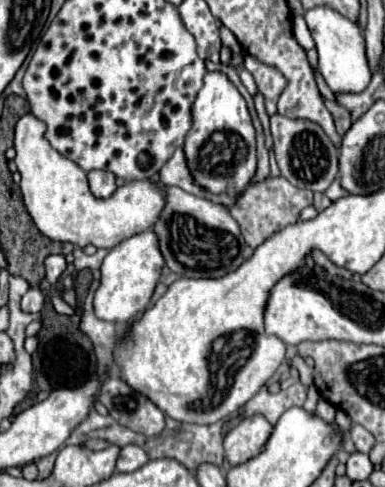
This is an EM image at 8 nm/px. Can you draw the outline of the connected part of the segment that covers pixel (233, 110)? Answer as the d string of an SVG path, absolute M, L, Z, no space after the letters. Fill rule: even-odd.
M207 72L205 84L197 94L197 100L193 104L193 126L185 138L185 156L189 170L195 178L195 182L209 192L229 192L233 196L239 196L251 182L257 166L255 158L255 128L251 122L251 114L247 110L245 98L239 94L237 86L223 74L223 72Z

